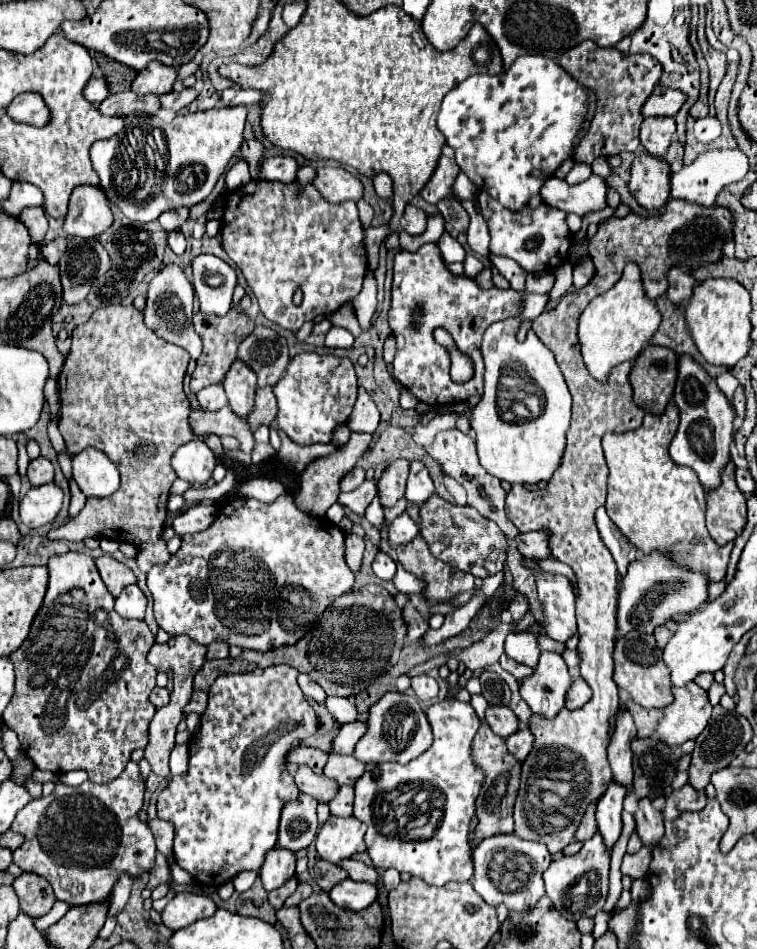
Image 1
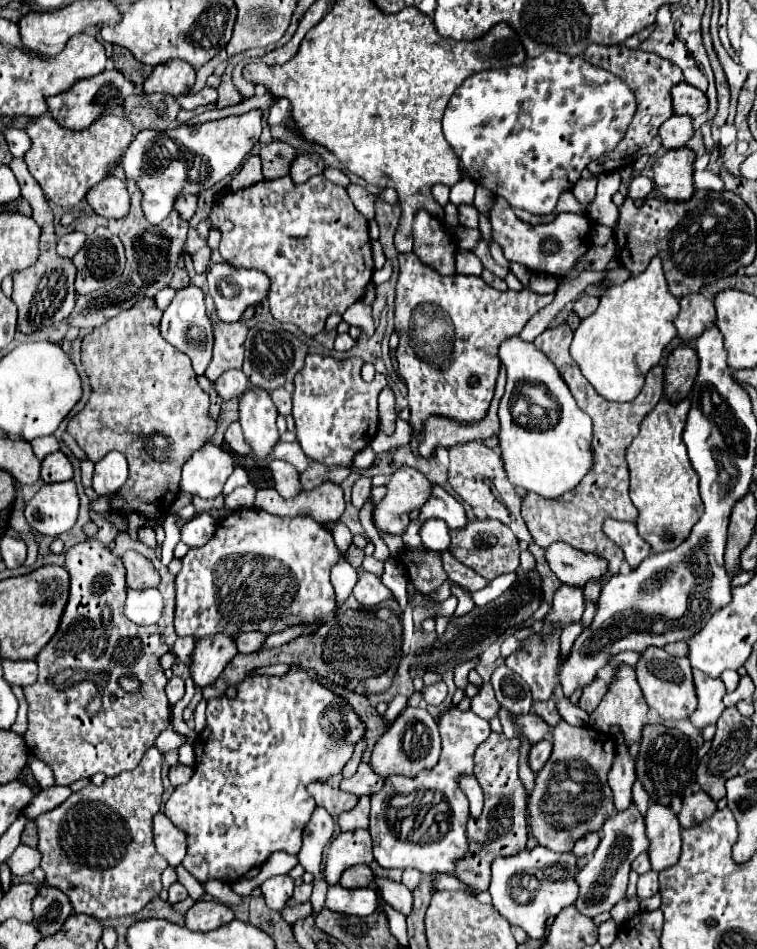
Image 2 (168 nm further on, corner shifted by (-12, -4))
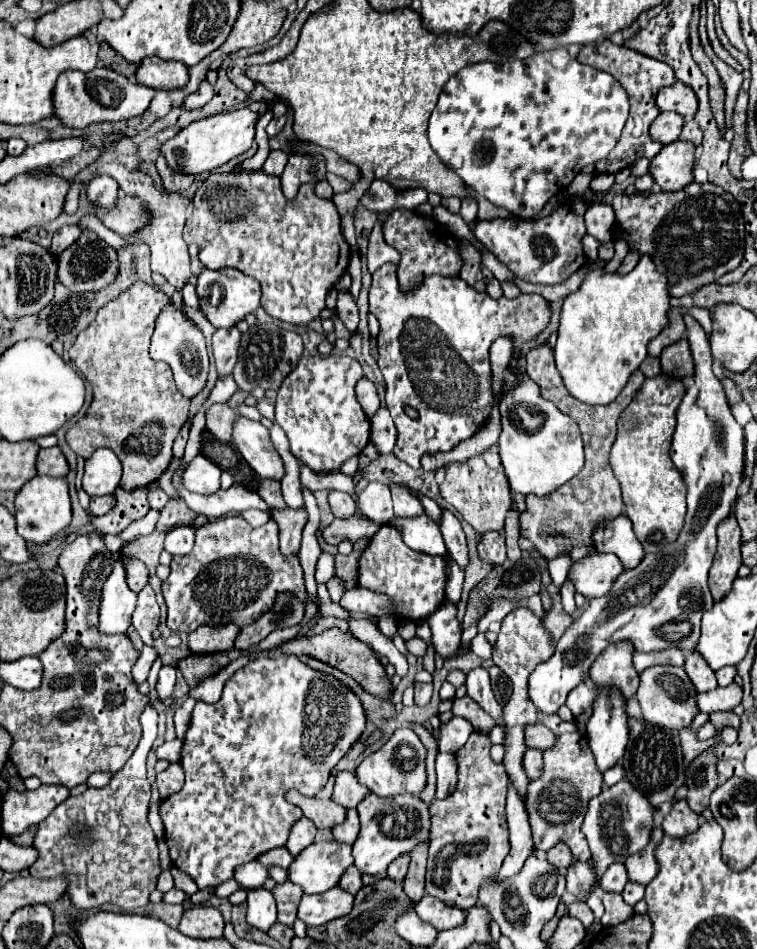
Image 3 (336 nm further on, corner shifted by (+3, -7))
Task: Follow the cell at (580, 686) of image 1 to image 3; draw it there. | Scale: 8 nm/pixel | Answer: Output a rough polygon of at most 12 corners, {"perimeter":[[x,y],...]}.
{"perimeter":[[580,684],[568,694],[566,706],[574,718],[596,700],[596,690]]}

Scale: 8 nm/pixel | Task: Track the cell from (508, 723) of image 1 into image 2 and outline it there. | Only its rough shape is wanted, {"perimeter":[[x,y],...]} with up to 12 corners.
{"perimeter":[[539,715],[517,717],[519,727],[531,743],[543,741],[551,733]]}

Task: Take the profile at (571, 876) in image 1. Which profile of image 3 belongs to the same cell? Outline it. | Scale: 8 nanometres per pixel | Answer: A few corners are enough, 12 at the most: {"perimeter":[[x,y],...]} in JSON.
{"perimeter":[[628,780],[592,798],[582,832],[594,884],[648,844],[652,806]]}

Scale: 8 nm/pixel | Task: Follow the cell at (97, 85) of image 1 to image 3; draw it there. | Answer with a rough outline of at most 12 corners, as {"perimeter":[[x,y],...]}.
{"perimeter":[[110,68],[56,80],[54,116],[66,128],[138,116],[156,90]]}

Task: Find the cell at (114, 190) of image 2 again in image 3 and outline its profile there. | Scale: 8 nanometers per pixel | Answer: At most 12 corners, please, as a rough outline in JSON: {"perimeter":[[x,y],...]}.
{"perimeter":[[104,174],[86,186],[86,198],[96,208],[112,208],[120,196],[116,180]]}

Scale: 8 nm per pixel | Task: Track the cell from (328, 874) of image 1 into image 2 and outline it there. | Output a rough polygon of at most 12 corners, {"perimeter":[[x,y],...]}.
{"perimeter":[[353,865],[339,881],[345,889],[369,887],[373,871],[369,865]]}

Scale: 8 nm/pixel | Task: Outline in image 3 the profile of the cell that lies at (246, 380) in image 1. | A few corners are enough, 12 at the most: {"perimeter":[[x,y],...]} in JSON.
{"perimeter":[[236,416],[232,446],[262,478],[280,480],[284,466],[268,430]]}

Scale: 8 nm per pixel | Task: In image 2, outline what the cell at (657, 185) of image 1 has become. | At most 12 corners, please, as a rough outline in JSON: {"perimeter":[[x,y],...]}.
{"perimeter":[[665,151],[653,163],[657,193],[671,201],[693,195],[695,153]]}

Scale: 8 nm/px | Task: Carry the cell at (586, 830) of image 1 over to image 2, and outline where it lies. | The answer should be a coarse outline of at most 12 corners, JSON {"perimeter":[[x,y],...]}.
{"perimeter":[[587,833],[575,843],[575,857],[591,855],[599,845],[597,833]]}

